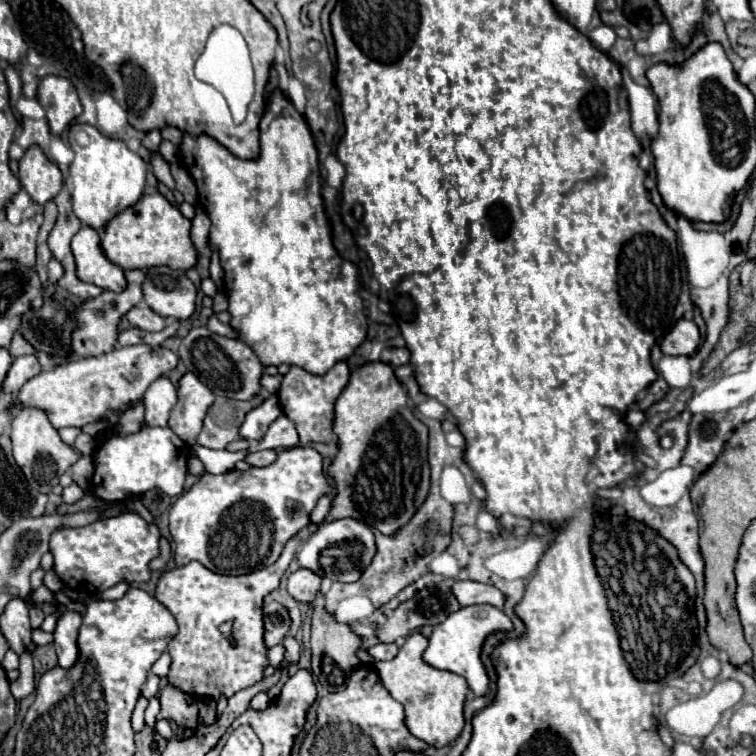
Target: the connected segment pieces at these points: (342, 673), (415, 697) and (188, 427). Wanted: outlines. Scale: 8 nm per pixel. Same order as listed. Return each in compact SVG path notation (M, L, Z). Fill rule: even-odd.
M319 594L313 602L313 616L311 616L311 652L313 652L313 674L321 682L327 692L341 692L347 684L347 676L361 664L357 658L357 650L361 648L361 636L357 636L349 626L335 622L331 614L325 612L323 594Z
M419 632L411 634L399 654L389 662L375 662L375 670L381 678L381 684L387 688L387 692L403 704L405 708L405 724L413 736L419 740L441 748L451 744L463 730L465 718L463 718L463 706L465 698L469 694L469 684L463 680L463 676L431 668L423 660L423 652L427 648L427 638Z
M193 372L183 374L177 386L177 402L169 414L169 428L187 444L195 444L213 400L215 394Z

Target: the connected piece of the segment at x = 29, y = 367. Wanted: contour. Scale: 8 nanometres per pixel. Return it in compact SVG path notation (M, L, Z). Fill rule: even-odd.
M19 356L13 360L13 366L7 372L7 378L3 382L3 390L7 392L19 392L19 388L35 376L35 372L41 372L41 364L37 356Z

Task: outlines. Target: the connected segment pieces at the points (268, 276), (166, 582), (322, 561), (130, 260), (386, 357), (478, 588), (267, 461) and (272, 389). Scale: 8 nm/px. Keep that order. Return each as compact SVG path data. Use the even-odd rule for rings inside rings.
M281 88L273 90L273 94L269 96L269 106L267 106L267 110L261 118L259 130L261 130L261 152L259 152L259 158L255 158L255 160L241 160L241 158L233 156L223 144L219 144L215 138L211 138L207 134L191 136L189 132L183 132L183 140L181 140L181 146L179 146L181 164L185 166L185 170L195 180L199 202L203 204L203 208L207 210L207 214L211 218L209 248L217 250L219 256L221 256L221 266L225 270L223 282L225 282L225 294L227 294L227 300L229 300L231 326L241 332L239 340L243 340L245 344L249 344L253 348L253 352L259 356L263 366L271 366L271 364L275 364L275 366L289 364L291 366L291 364L295 364L295 366L305 368L311 374L325 374L337 360L345 360L347 356L351 356L353 350L365 340L367 316L363 312L363 300L359 296L359 284L357 284L355 278L341 276L343 258L333 248L329 224L327 224L327 218L325 218L325 212L323 212L323 206L321 206L321 174L319 174L317 148L313 144L313 136L311 136L311 130L309 130L303 114L297 112L297 108L291 104L291 100L283 94Z
M295 536L287 542L275 564L243 576L215 574L199 562L163 572L155 588L155 598L179 624L177 636L167 646L173 660L167 678L173 688L217 702L221 696L231 698L241 688L263 678L263 670L269 666L267 646L263 644L263 598L279 586L301 544L301 536ZM225 622L231 622L231 638L221 632L221 624Z
M339 518L325 522L317 528L315 534L301 546L297 554L297 562L301 568L309 568L317 572L321 578L329 578L333 582L355 582L363 574L363 570L371 564L375 556L375 538L369 526L355 518Z
M159 192L143 196L135 206L119 212L101 236L101 246L107 258L123 270L169 266L175 270L189 270L197 264L197 250L189 238L191 220L185 218L175 206L167 202Z
M403 346L403 348L385 348L381 352L381 360L391 364L391 366L403 366L403 364L409 364L409 350Z
M455 582L455 586L451 590L457 596L461 606L471 606L471 604L491 604L495 608L505 606L505 594L489 584Z
M273 450L249 452L249 454L245 456L245 462L247 462L247 464L251 464L251 466L259 466L259 468L271 466L275 460L277 460L277 452L273 452Z
M263 374L263 376L259 378L259 384L261 384L261 388L263 388L263 390L267 390L269 394L275 394L275 392L279 390L279 386L281 386L281 380L283 380L283 376L281 376L281 374L275 374L275 376Z

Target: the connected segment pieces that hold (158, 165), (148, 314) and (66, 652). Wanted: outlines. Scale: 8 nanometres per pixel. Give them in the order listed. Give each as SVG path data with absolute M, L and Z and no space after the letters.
M157 150L151 152L151 170L153 170L155 178L157 178L159 182L163 182L169 190L175 188L175 182L173 182L171 172L169 172L169 164L163 160L163 156L161 156Z
M143 302L127 312L127 320L133 326L147 330L147 332L159 332L165 328L165 320L159 314L155 314L151 308L147 308L147 304L143 304Z
M65 610L65 614L57 622L57 630L53 634L61 668L73 668L75 660L79 660L79 646L77 646L79 626L81 626L81 616L69 610Z

